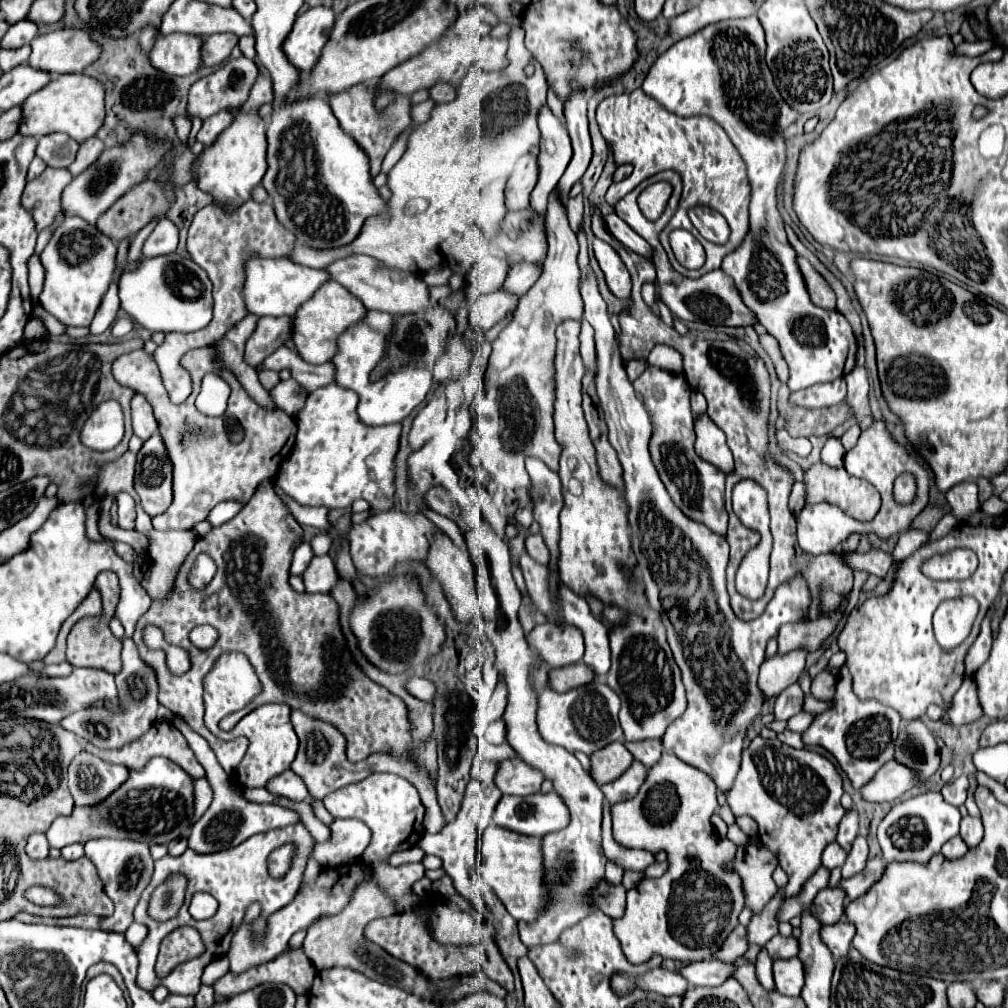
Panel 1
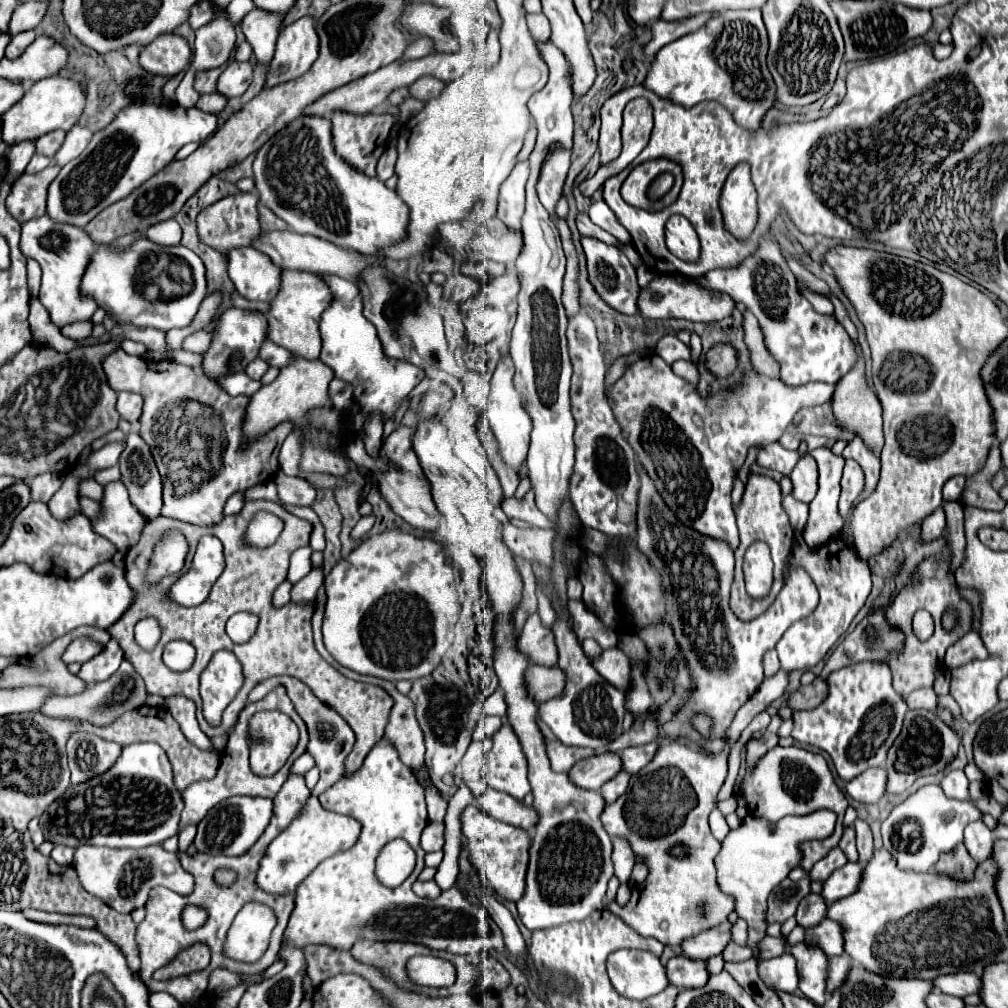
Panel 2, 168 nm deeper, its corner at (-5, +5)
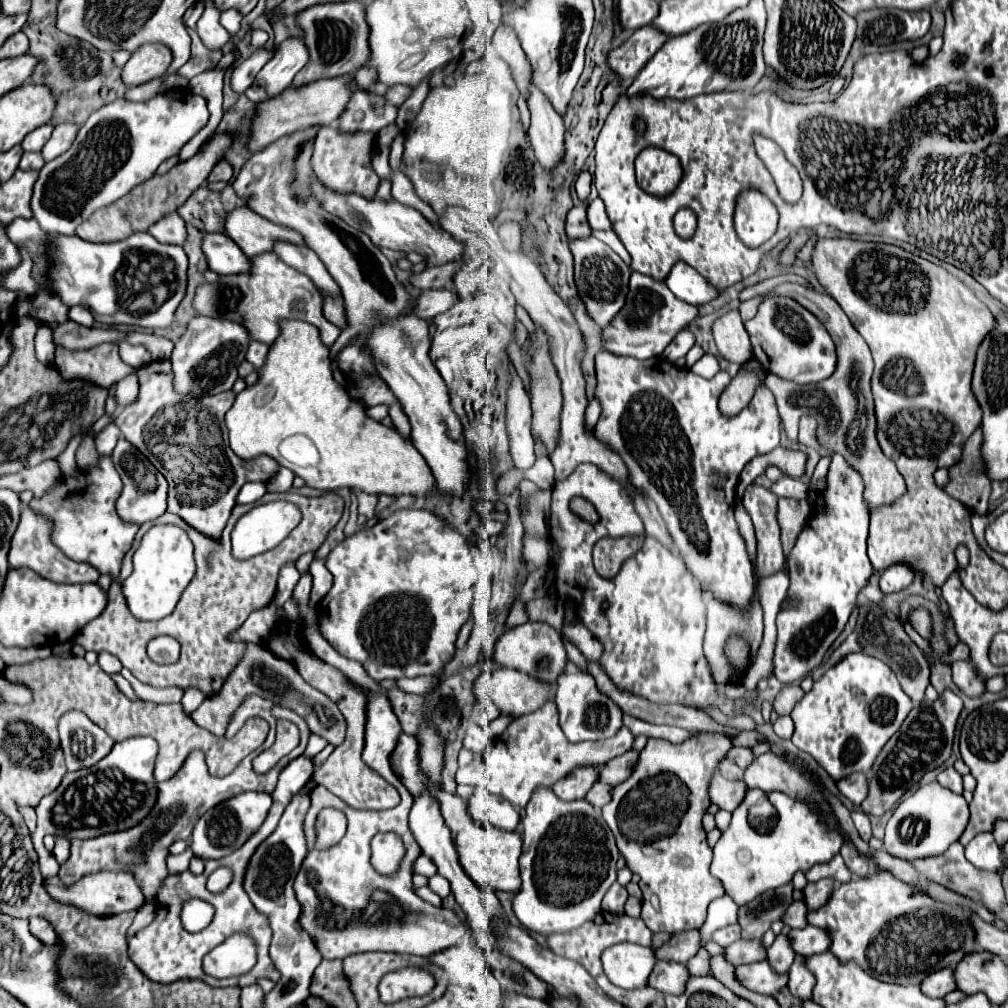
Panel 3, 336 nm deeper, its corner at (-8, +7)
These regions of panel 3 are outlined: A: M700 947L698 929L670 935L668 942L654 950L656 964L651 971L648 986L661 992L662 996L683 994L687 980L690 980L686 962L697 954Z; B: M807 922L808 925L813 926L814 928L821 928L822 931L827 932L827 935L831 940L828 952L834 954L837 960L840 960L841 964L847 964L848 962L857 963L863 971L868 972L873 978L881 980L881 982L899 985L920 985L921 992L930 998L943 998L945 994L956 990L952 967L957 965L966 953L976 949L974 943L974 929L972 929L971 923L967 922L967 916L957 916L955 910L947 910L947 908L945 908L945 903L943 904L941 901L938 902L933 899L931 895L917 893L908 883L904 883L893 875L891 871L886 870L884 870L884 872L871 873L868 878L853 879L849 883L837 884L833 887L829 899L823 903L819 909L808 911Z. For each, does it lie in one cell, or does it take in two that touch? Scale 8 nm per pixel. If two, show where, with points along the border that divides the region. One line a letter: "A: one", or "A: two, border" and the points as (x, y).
A: two, border (656, 961), (669, 960), (685, 964)
B: two, border (951, 967), (941, 967), (930, 972), (920, 984)

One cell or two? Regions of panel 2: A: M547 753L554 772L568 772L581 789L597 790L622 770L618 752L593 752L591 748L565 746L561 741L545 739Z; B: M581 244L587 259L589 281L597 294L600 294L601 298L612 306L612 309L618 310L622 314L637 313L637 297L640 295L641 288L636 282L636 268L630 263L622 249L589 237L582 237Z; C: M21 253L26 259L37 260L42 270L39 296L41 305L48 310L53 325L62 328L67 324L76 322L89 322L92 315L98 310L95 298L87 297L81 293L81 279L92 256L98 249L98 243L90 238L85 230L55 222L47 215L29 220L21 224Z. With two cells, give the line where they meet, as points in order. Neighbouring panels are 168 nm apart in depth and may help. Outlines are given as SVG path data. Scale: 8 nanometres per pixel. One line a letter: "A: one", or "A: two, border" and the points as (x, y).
A: two, border (593, 753), (581, 758), (568, 772)
B: one
C: one

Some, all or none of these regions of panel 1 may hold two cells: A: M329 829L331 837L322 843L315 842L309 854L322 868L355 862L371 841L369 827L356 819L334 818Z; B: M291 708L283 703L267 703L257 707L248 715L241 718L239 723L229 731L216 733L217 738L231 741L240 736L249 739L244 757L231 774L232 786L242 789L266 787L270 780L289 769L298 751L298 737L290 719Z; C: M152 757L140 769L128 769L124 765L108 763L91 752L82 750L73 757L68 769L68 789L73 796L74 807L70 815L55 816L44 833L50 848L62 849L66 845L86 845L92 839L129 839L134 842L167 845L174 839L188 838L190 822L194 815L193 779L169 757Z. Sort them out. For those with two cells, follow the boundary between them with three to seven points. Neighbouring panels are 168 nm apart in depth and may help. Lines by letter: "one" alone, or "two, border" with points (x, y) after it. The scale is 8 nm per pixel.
A: one
B: one
C: two, border (128, 769), (126, 778), (104, 798), (87, 805), (74, 805)

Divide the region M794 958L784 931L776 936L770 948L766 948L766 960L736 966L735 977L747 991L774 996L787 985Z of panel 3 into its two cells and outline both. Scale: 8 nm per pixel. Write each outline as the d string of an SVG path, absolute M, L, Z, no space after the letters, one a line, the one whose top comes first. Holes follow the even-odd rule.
M786 932L776 936L770 948L766 948L766 961L778 975L788 975L795 958Z
M766 960L735 967L735 977L747 991L774 996L787 985L788 975L778 975Z

